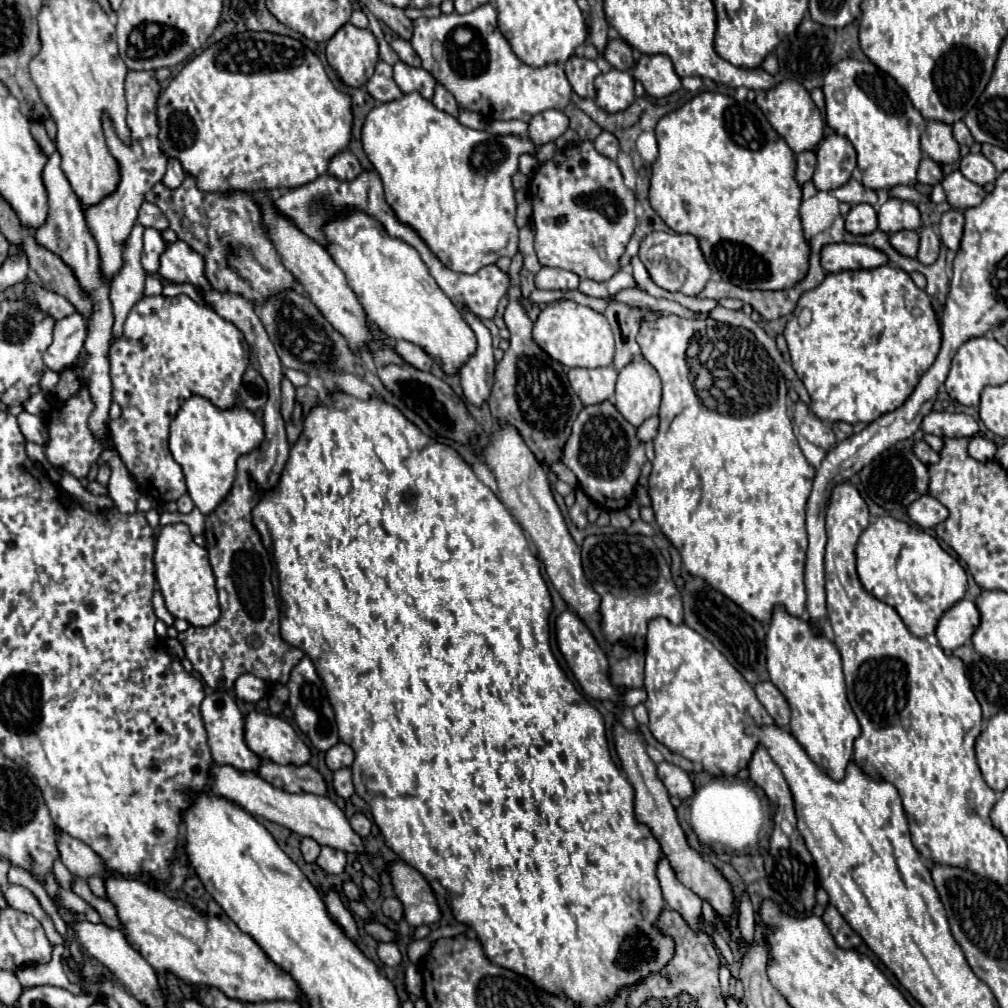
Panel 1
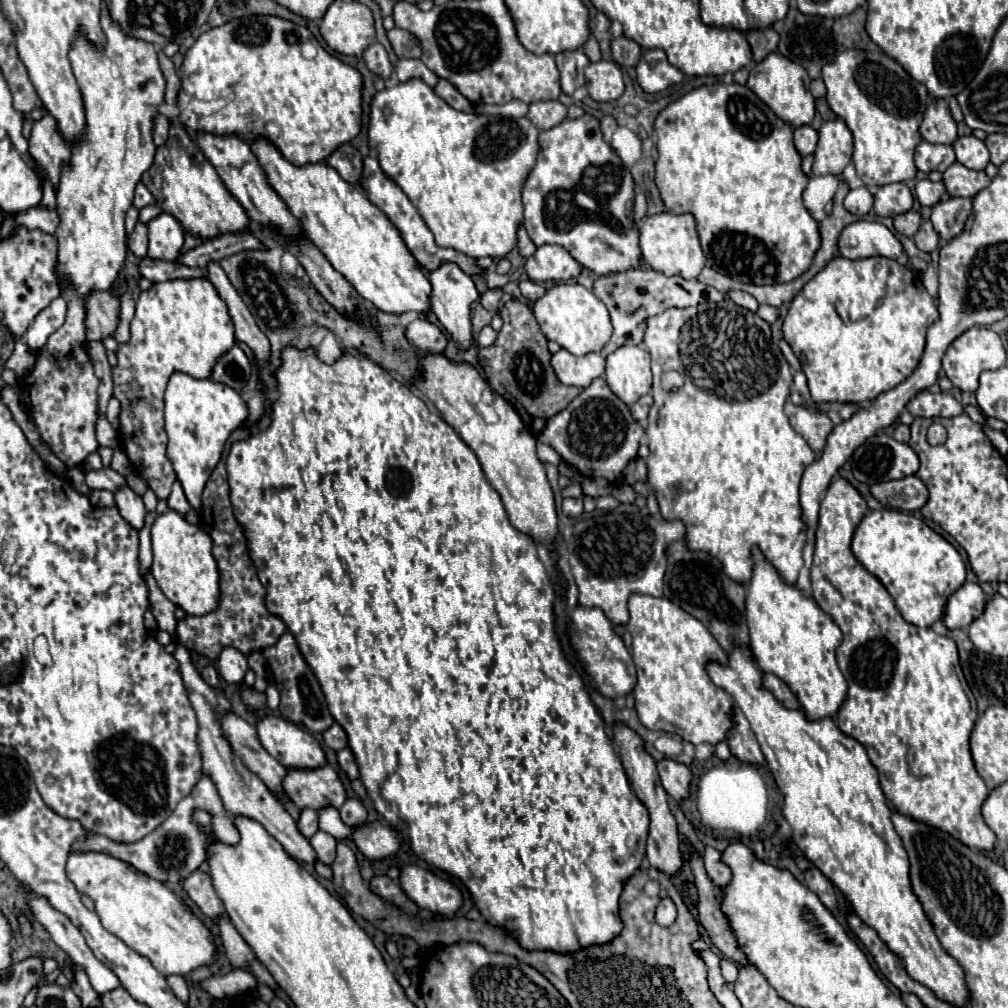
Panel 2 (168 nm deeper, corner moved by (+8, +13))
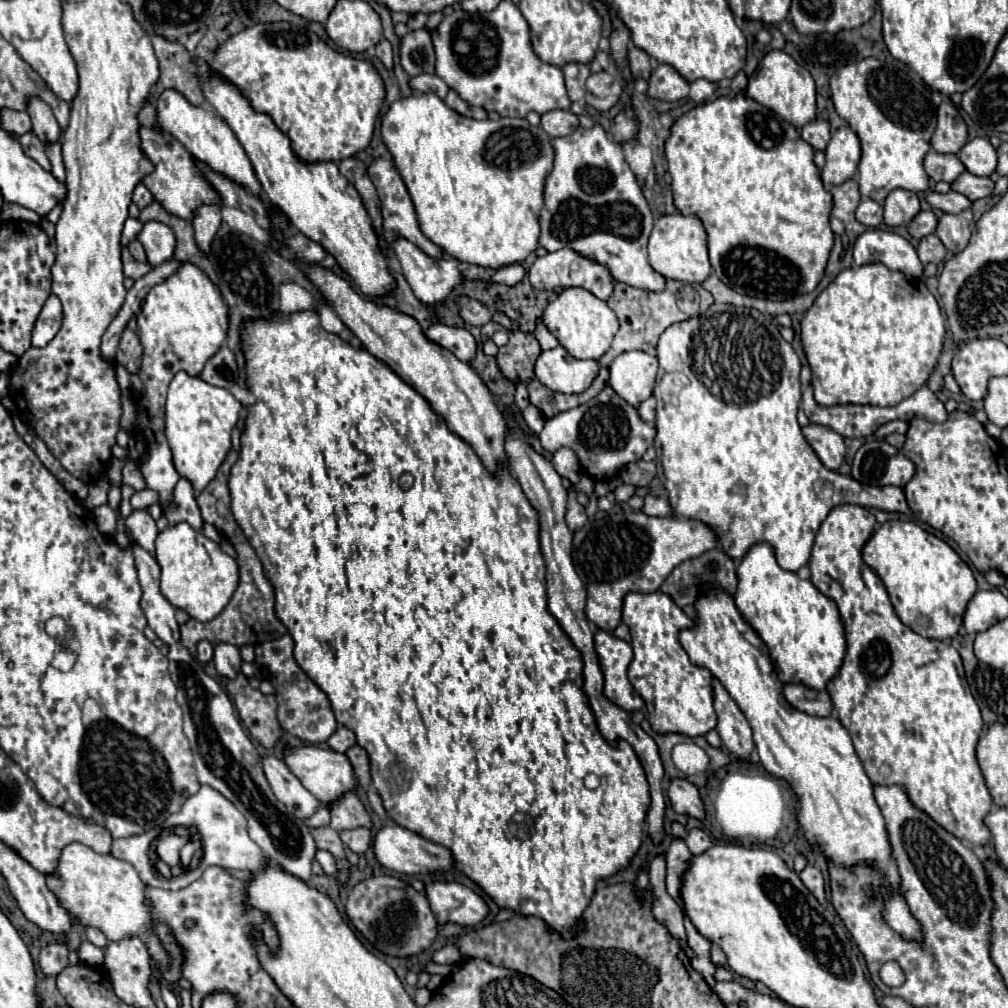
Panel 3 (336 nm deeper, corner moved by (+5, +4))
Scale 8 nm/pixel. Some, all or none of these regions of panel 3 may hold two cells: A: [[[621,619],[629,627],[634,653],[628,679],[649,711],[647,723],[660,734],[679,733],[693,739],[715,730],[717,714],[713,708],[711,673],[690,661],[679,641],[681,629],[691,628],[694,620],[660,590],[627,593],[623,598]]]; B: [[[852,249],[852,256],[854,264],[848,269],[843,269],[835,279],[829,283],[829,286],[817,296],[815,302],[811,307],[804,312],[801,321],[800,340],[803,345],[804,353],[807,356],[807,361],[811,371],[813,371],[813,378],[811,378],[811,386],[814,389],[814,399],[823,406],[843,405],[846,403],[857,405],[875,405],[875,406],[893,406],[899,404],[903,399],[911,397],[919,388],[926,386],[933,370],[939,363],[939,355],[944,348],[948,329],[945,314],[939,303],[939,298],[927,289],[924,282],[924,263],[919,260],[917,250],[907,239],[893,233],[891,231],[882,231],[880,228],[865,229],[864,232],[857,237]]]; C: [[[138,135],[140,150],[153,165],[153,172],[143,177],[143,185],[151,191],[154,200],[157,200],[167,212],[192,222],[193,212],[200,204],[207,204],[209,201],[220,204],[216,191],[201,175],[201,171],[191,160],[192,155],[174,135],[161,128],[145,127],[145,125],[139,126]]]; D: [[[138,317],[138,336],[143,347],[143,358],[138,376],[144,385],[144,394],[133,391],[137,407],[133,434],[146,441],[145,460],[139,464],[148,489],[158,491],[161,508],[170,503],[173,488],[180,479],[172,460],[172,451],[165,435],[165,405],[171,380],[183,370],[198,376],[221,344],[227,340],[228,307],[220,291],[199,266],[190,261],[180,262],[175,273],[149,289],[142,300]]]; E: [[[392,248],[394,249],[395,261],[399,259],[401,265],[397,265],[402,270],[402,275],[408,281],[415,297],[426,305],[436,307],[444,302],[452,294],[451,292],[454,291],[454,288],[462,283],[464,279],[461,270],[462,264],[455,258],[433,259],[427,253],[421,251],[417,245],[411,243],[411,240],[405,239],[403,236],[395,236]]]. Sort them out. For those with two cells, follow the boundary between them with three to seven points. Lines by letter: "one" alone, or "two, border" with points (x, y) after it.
A: one
B: two, border (853, 265), (882, 262), (888, 268), (898, 270), (908, 277), (922, 279)
C: one
D: one
E: one

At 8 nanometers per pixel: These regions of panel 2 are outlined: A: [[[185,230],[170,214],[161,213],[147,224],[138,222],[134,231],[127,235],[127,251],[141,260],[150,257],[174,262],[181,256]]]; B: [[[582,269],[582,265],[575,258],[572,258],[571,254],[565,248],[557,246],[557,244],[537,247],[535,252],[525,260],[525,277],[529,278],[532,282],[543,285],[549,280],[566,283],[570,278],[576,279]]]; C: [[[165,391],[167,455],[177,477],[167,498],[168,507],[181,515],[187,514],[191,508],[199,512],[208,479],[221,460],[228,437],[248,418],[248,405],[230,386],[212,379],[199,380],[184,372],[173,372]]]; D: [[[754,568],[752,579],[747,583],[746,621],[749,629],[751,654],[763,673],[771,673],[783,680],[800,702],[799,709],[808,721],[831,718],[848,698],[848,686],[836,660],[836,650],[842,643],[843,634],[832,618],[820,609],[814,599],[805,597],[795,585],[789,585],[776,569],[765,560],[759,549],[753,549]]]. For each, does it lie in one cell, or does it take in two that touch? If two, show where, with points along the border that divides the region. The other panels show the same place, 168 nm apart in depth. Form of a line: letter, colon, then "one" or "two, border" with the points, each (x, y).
A: two, border (147, 224), (147, 240), (147, 256)
B: one
C: two, border (177, 481), (183, 494), (191, 507)
D: one

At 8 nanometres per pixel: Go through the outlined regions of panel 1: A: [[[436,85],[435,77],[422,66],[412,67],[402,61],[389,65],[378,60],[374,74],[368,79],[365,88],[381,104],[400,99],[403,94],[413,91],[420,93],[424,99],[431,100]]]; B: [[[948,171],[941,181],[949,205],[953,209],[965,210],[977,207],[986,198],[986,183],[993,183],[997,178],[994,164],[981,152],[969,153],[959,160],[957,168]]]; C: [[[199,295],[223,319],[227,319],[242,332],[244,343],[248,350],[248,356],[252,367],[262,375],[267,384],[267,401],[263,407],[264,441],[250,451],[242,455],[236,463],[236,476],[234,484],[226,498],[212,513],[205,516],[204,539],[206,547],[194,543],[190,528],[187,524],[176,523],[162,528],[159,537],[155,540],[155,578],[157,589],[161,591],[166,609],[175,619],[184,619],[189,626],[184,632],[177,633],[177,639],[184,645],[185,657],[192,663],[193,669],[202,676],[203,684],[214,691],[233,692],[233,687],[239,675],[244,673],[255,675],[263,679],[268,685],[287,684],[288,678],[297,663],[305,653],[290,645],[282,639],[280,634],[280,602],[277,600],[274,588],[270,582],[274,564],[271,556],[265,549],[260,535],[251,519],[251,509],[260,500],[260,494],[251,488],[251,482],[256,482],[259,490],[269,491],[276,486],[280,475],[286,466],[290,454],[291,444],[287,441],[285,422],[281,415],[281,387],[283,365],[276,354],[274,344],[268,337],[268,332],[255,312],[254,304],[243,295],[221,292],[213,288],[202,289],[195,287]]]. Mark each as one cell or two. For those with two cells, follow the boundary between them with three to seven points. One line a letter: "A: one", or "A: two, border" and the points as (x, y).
A: two, border (393, 65), (392, 78), (403, 93)
B: two, border (957, 167), (968, 179), (983, 186)
C: two, border (204, 548), (207, 550), (215, 577), (220, 614), (216, 622), (207, 626), (189, 625)

